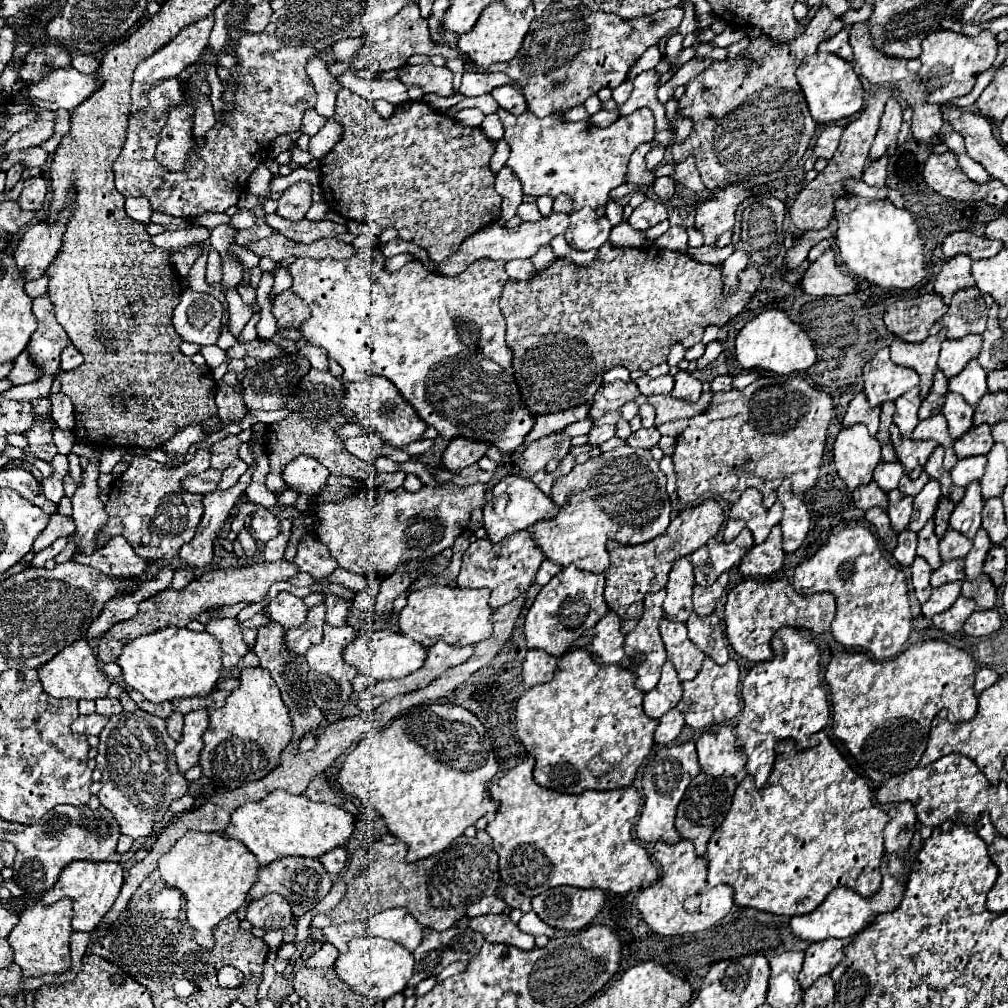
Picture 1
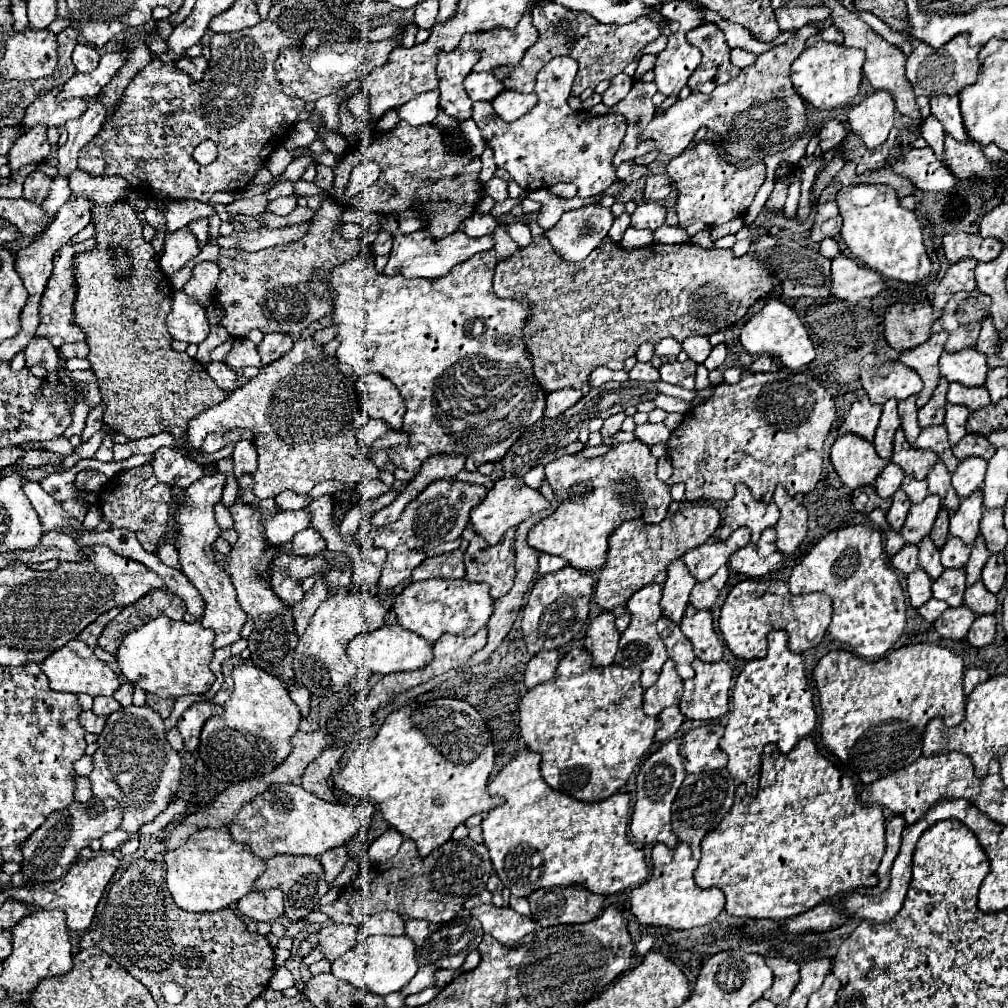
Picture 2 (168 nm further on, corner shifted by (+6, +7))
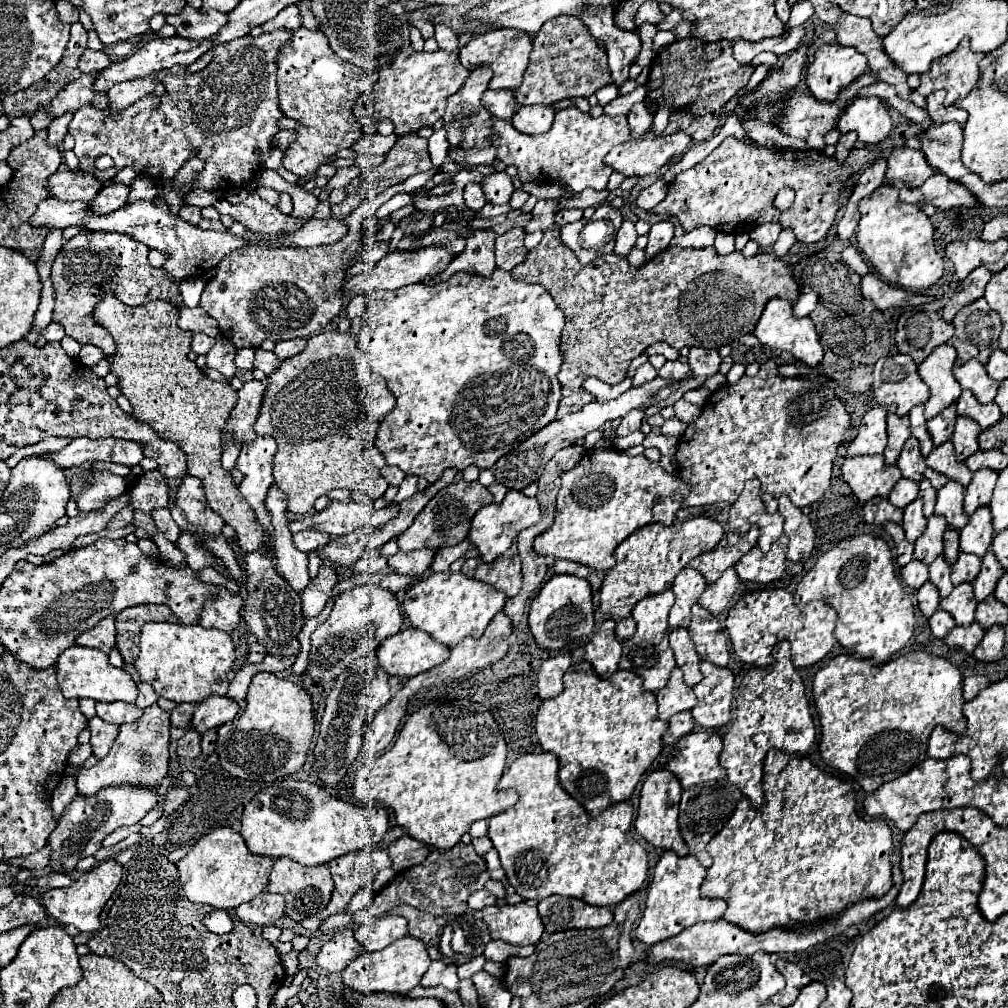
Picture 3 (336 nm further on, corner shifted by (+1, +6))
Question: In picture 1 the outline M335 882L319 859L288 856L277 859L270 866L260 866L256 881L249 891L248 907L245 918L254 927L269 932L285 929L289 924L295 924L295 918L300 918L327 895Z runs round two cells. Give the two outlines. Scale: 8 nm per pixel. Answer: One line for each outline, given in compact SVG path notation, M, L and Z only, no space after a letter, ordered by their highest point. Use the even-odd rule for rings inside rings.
M288 856L277 859L270 866L260 866L256 881L249 891L249 900L261 899L264 895L278 893L291 906L294 918L300 918L327 895L335 882L332 874L328 873L319 859Z
M278 893L264 895L261 899L249 900L245 918L251 923L251 925L265 930L265 932L282 930L289 924L295 924L295 918L291 911L291 906L289 906L289 903L287 903L283 896L278 895Z

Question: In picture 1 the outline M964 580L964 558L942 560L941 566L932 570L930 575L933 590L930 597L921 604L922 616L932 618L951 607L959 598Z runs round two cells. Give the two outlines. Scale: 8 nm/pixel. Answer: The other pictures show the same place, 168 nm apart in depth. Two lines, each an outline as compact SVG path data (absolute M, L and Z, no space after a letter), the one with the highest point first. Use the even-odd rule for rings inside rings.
M964 558L942 560L941 566L932 570L930 585L934 587L943 586L947 582L963 582L966 580L964 572Z
M947 582L943 586L934 587L932 593L921 604L922 616L932 618L951 607L952 603L959 598L962 582Z

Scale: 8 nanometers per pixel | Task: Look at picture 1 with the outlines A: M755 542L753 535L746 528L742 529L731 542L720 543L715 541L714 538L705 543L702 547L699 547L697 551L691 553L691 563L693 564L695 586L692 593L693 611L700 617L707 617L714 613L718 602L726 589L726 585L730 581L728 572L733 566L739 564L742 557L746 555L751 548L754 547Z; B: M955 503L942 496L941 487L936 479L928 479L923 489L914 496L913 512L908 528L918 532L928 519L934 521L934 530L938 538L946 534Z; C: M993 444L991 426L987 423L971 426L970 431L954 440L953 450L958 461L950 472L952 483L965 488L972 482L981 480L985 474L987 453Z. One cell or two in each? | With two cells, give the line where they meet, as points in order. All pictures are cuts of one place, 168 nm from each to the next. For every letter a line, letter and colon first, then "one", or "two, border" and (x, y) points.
A: two, border (726, 573), (722, 573), (709, 586), (695, 584)
B: two, border (942, 496), (937, 501), (932, 518)
C: two, border (985, 456), (983, 454), (973, 454), (969, 457), (958, 458)

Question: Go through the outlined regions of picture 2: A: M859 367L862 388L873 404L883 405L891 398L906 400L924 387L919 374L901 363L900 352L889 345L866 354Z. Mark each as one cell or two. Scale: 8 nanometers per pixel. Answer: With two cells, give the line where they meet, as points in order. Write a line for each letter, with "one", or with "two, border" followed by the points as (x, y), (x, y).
A: one

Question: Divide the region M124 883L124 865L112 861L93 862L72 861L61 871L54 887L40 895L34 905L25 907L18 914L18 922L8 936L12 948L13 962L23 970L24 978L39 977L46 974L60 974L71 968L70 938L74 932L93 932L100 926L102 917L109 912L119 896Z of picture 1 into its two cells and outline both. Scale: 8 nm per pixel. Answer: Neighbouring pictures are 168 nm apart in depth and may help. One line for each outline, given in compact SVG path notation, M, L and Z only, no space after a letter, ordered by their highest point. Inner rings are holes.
M77 860L63 868L54 887L44 892L45 895L40 895L38 900L43 904L52 904L61 898L69 898L72 902L73 932L93 932L115 903L123 883L124 865L109 860L103 862Z
M61 898L52 904L37 900L18 914L18 922L8 936L13 962L23 970L24 978L67 972L71 968L70 938L73 933L72 902L69 898Z

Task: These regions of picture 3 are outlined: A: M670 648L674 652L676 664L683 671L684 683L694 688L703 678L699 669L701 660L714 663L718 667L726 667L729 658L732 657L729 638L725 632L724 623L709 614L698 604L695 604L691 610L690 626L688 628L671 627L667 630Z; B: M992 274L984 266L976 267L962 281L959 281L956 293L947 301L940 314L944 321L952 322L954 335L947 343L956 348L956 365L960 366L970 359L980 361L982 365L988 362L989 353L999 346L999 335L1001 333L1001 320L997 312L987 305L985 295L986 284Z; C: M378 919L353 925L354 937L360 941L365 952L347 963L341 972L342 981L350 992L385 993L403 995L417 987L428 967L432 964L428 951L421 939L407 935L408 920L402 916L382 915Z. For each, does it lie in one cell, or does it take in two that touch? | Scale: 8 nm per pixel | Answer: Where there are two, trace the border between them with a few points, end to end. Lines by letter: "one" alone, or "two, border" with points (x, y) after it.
A: two, border (687, 628), (689, 637), (700, 660)
B: two, border (983, 297), (970, 301), (951, 321)
C: two, border (406, 934), (392, 940), (380, 949), (365, 952)

